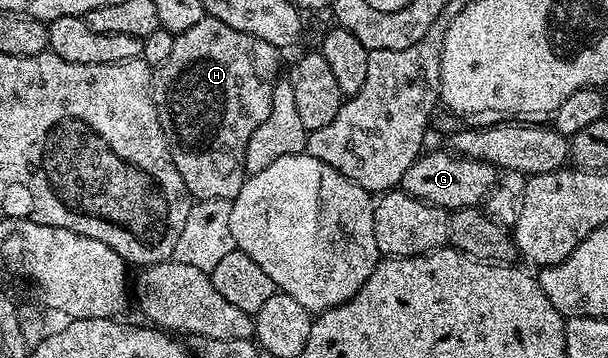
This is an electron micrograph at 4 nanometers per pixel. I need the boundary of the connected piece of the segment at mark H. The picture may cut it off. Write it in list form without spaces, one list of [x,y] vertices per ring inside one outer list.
[[[205,16],[198,20],[198,24],[194,24],[194,28],[186,28],[186,32],[176,35],[170,56],[166,56],[163,64],[155,67],[152,95],[158,120],[168,141],[174,168],[178,168],[178,176],[182,176],[193,199],[231,200],[238,196],[246,177],[246,144],[250,144],[254,128],[258,128],[258,124],[270,116],[274,88],[282,78],[280,54],[281,47],[266,44],[266,40],[258,40],[258,36],[238,32],[238,28],[222,24],[222,20]]]

